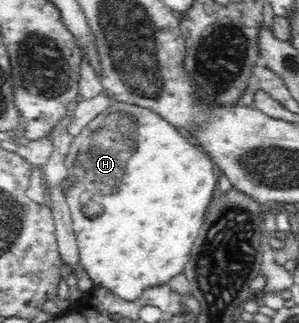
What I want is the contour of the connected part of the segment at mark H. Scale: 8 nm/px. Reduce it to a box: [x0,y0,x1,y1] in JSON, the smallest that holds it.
[64,102,216,301]

